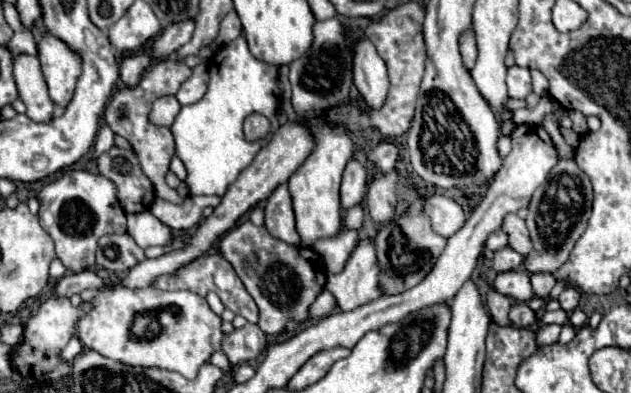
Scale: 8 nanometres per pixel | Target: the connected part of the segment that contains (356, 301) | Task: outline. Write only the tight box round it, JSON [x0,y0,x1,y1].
[325,241,381,311]

